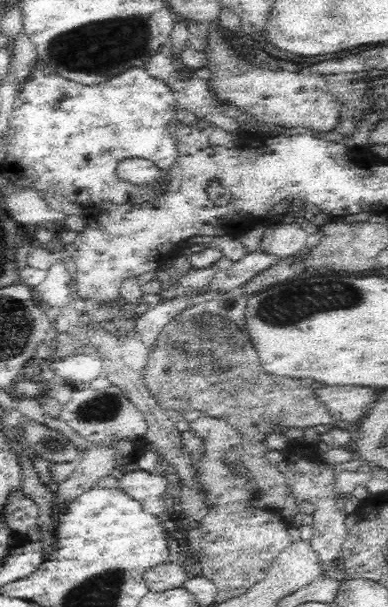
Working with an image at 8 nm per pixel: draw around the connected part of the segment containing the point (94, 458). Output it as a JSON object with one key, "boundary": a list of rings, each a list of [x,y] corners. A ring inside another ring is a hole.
{"boundary":[[[92,444],[92,450],[77,461],[75,472],[59,485],[54,503],[63,506],[64,502],[71,502],[83,492],[97,487],[99,478],[109,476],[115,467],[114,446],[107,449],[107,446]]]}

